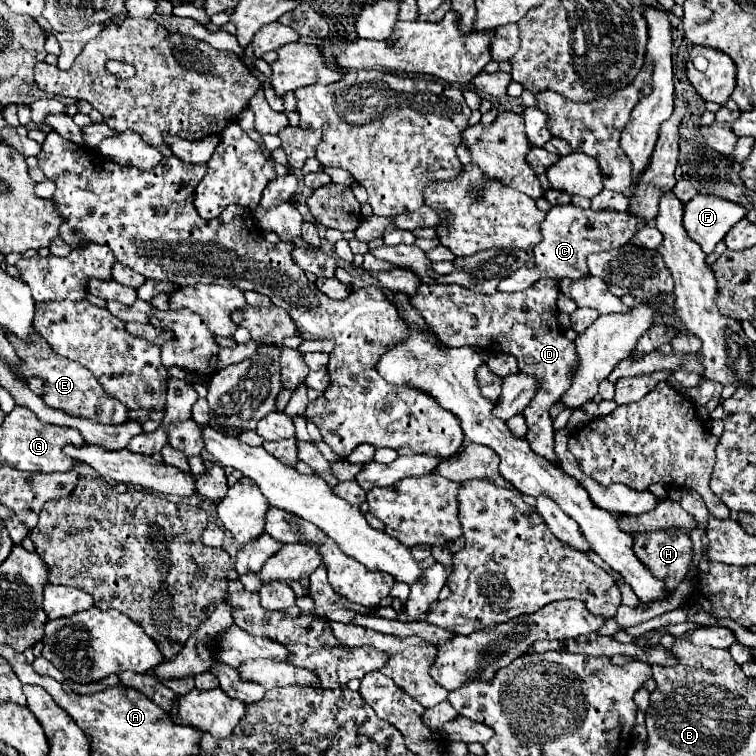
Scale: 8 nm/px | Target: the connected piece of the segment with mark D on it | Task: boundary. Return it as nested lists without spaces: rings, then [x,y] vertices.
[[[542,278],[528,290],[496,292],[490,296],[472,294],[458,284],[424,284],[420,286],[420,294],[410,300],[410,304],[422,314],[422,318],[446,346],[480,346],[488,354],[510,354],[518,360],[520,372],[538,378],[538,390],[522,412],[528,424],[526,440],[536,454],[548,458],[554,464],[558,462],[552,450],[554,428],[550,408],[564,396],[568,386],[572,386],[572,376],[578,366],[576,346],[564,336],[556,320],[558,294],[560,290],[556,280]]]

